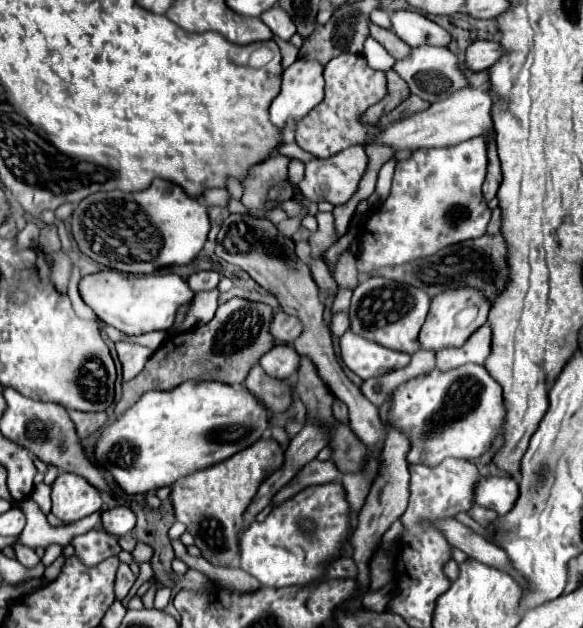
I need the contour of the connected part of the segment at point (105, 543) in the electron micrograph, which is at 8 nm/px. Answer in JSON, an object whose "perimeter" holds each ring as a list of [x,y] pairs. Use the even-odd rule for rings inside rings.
{"perimeter":[[[89,531],[85,535],[79,535],[71,541],[77,549],[77,555],[79,559],[93,567],[97,563],[101,563],[103,559],[111,557],[111,555],[119,555],[121,553],[121,547],[119,547],[119,541],[117,537],[105,533],[105,531]]]}

